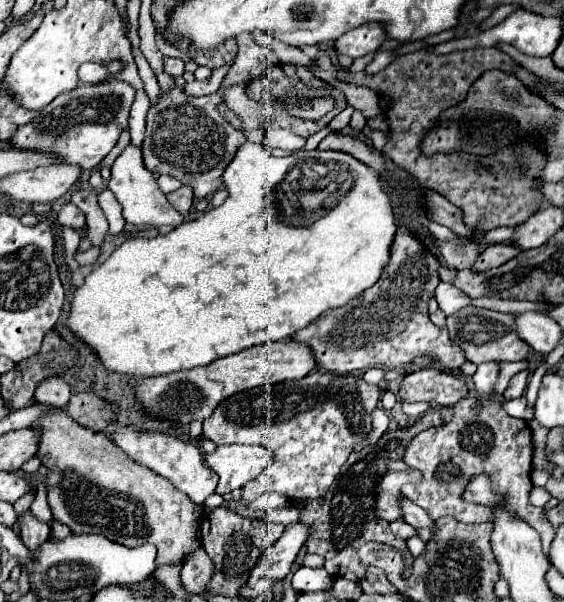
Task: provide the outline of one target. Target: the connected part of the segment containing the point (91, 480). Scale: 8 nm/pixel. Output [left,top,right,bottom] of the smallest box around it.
[32,411,202,567]

